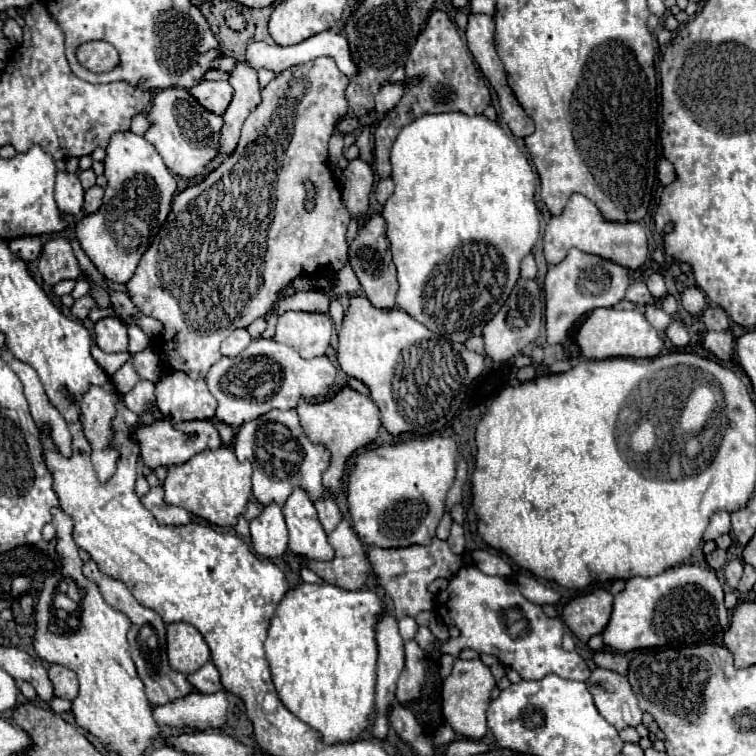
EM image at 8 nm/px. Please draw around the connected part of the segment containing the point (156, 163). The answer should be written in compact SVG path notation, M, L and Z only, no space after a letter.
M132 131L112 135L104 165L104 175L108 179L104 203L96 213L78 221L76 237L96 269L112 283L124 285L136 273L136 263L140 263L144 251L158 235L160 225L166 221L176 193L176 181L152 143Z

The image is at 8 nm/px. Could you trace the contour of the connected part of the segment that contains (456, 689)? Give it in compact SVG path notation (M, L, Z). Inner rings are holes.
M456 659L452 673L444 679L444 685L442 685L442 711L444 711L448 725L456 733L468 739L484 737L486 709L490 705L490 693L494 687L496 687L496 681L492 677L492 671L480 659L472 659L472 661Z

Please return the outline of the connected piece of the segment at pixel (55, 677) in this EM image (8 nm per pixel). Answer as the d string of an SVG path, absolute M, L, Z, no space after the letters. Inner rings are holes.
M52 665L48 669L50 681L54 685L54 695L72 701L78 695L78 679L76 673L64 665Z

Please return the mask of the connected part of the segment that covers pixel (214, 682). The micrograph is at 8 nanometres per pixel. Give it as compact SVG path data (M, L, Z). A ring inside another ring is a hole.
M208 661L204 667L200 667L196 673L188 675L188 681L192 687L196 687L196 691L200 693L216 693L222 689L220 683L220 673L216 669L216 665L212 661Z

